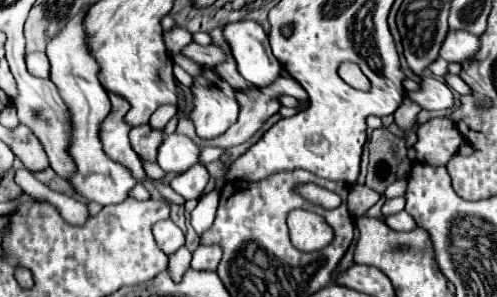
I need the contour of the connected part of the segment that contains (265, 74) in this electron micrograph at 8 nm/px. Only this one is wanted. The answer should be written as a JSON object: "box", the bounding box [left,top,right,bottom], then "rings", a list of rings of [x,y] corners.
{"box":[224,20,282,86],"rings":[[[238,20],[224,26],[224,38],[230,44],[232,56],[238,64],[238,72],[254,86],[272,84],[282,64],[276,60],[270,48],[268,34],[254,20]]]}

